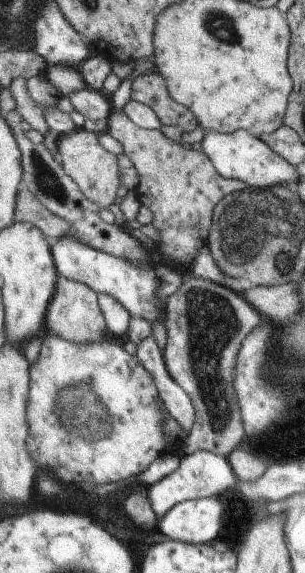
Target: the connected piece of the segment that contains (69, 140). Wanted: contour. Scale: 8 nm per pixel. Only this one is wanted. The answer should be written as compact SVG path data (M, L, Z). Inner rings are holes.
M78 127L71 134L59 138L58 152L66 173L73 177L90 200L102 208L110 207L116 201L122 184L119 157L102 147L99 134L85 127Z

